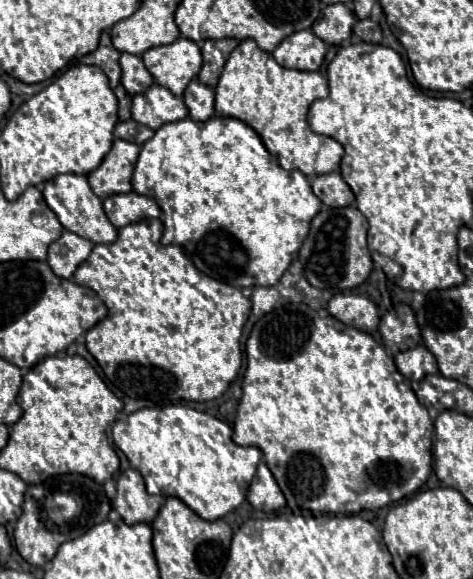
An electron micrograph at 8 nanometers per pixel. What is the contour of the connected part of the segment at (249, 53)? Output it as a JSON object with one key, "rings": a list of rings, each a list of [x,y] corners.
{"rings":[[[245,39],[229,55],[215,87],[215,115],[235,117],[257,131],[271,157],[287,171],[301,171],[307,177],[339,171],[343,147],[331,137],[315,135],[307,123],[307,111],[313,101],[329,95],[327,79],[317,71],[285,69],[261,51],[253,39]]]}

